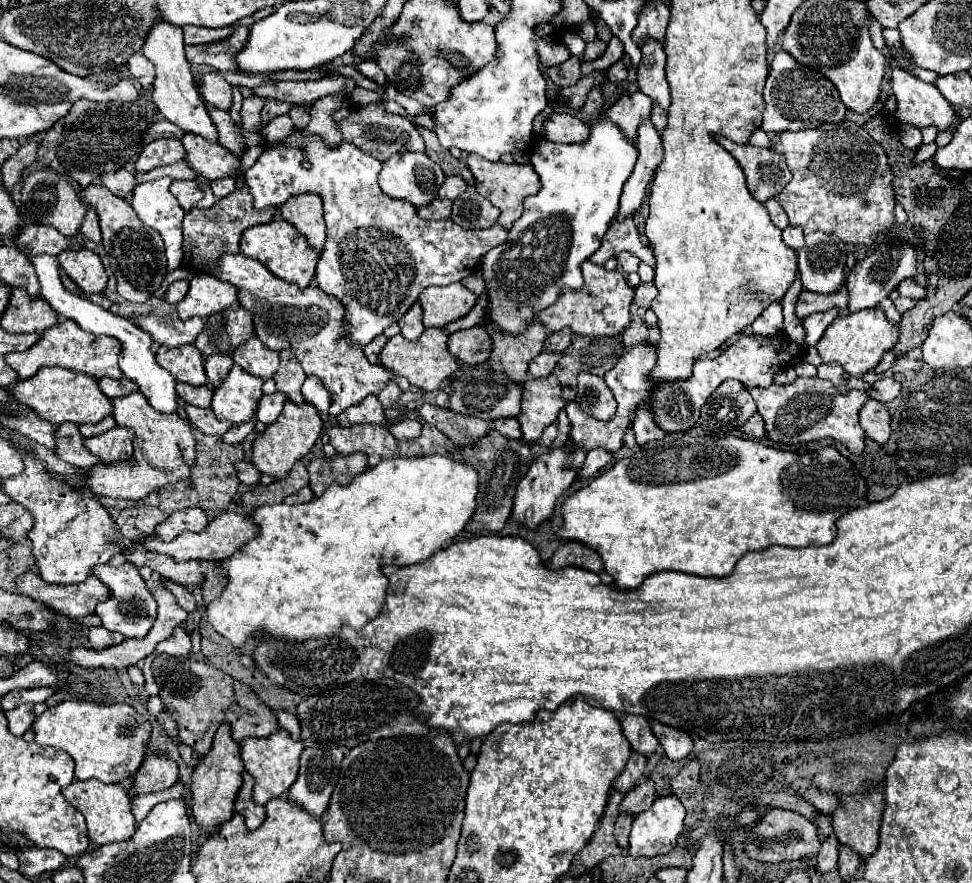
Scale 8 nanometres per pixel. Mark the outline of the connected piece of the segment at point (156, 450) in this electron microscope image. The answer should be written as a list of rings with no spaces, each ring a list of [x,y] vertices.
[[[133,391],[131,395],[111,399],[113,403],[113,417],[119,427],[129,427],[135,431],[133,439],[133,459],[115,465],[95,465],[87,471],[87,487],[95,495],[103,497],[119,497],[119,499],[143,499],[151,491],[161,489],[173,481],[187,481],[191,465],[195,461],[195,437],[191,433],[191,425],[183,421],[179,415],[165,415],[157,413],[143,393]]]

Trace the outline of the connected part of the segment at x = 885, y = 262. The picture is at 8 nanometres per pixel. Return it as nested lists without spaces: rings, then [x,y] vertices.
[[[881,243],[875,253],[869,257],[861,259],[855,263],[851,269],[845,285],[849,291],[849,313],[857,313],[861,309],[877,307],[879,301],[883,301],[903,279],[915,275],[915,249],[911,245],[901,245],[901,243]]]

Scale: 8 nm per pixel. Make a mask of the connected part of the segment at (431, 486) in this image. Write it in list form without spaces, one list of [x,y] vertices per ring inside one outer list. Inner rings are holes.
[[[399,457],[385,459],[377,467],[367,469],[347,487],[331,485],[323,497],[315,497],[311,503],[257,507],[251,519],[259,525],[259,537],[229,557],[229,583],[221,597],[213,599],[205,609],[209,625],[235,649],[243,649],[257,633],[275,641],[309,641],[335,637],[345,623],[353,629],[363,629],[381,613],[383,599],[387,597],[389,581],[383,567],[423,563],[445,541],[457,537],[473,515],[477,483],[473,467],[455,463],[449,457]]]

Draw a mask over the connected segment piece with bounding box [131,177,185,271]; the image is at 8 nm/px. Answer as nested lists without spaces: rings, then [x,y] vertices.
[[[163,177],[159,181],[149,181],[149,183],[141,183],[133,189],[133,197],[131,197],[131,207],[135,209],[135,213],[139,215],[139,219],[147,225],[157,229],[157,233],[163,237],[165,241],[165,251],[167,251],[167,269],[173,271],[179,267],[181,259],[183,259],[183,251],[181,251],[181,241],[183,241],[183,231],[181,231],[181,221],[185,211],[181,209],[181,205],[177,203],[177,199],[171,195],[169,185],[173,183],[173,177]]]

